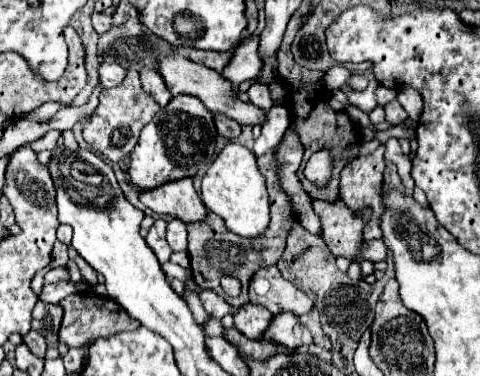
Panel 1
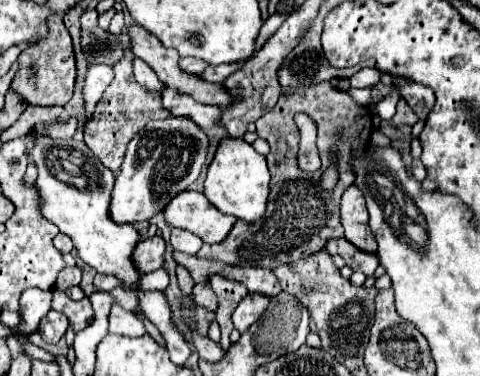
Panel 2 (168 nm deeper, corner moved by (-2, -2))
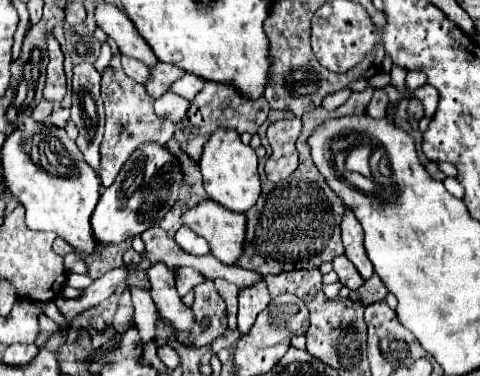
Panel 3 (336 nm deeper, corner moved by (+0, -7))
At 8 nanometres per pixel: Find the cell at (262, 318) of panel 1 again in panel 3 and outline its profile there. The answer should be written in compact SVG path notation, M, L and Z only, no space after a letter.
M260 281L260 283L252 285L252 287L240 289L238 299L240 299L238 301L238 331L244 335L254 325L254 319L258 317L258 313L264 311L266 305L270 303L266 283Z

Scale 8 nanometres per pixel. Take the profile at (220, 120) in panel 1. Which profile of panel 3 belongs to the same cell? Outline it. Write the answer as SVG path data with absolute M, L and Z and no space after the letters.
M168 91L164 93L160 99L156 99L154 103L154 111L164 117L164 119L170 119L174 123L182 123L182 119L186 117L186 111L188 111L188 99Z

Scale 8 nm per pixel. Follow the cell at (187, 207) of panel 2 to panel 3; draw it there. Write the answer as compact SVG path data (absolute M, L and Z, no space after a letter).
M204 199L182 213L182 223L204 237L210 253L226 265L232 265L242 255L246 233L246 215L222 209L212 199Z

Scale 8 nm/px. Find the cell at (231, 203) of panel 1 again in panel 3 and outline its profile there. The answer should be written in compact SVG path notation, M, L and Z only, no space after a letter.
M218 129L208 139L200 157L200 169L202 169L204 189L208 197L218 205L236 213L246 213L258 201L258 195L260 195L258 157L250 145L244 145L240 141L240 135L236 131Z

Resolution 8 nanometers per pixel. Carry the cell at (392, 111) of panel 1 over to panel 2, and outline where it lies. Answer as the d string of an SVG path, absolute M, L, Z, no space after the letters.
M400 98L392 122L394 122L396 126L402 126L402 124L416 124L416 120L418 120L418 116L414 114L414 110L408 106L408 102L406 102L404 98Z

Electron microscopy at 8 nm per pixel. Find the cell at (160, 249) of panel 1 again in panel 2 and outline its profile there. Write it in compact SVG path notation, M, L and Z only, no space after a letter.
M160 236L148 238L144 242L140 242L134 252L132 252L132 264L140 274L152 272L162 268L164 262L164 250L166 250L166 242Z

